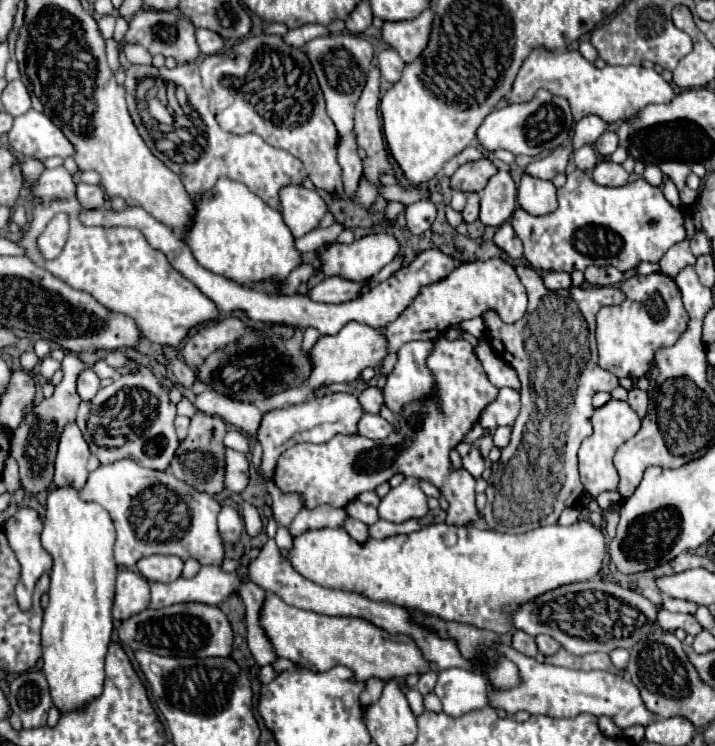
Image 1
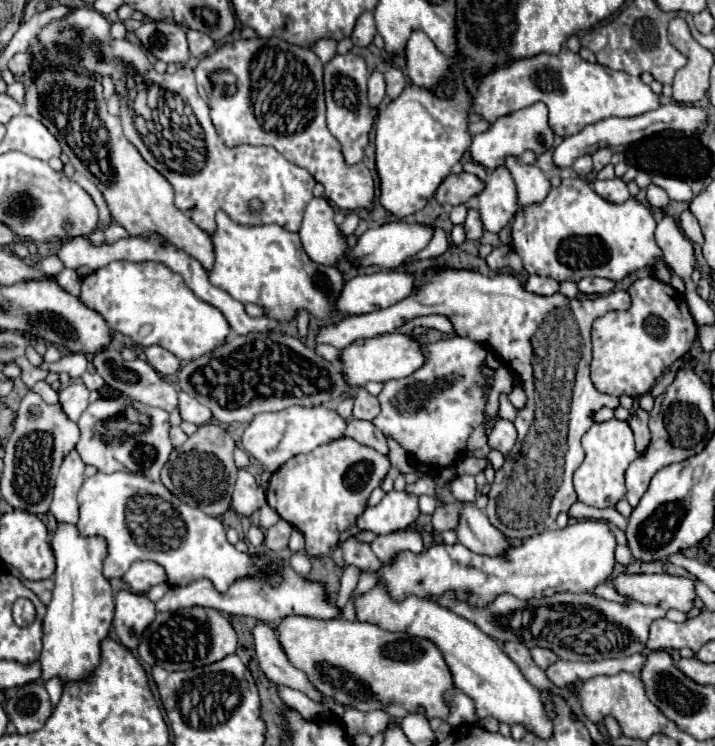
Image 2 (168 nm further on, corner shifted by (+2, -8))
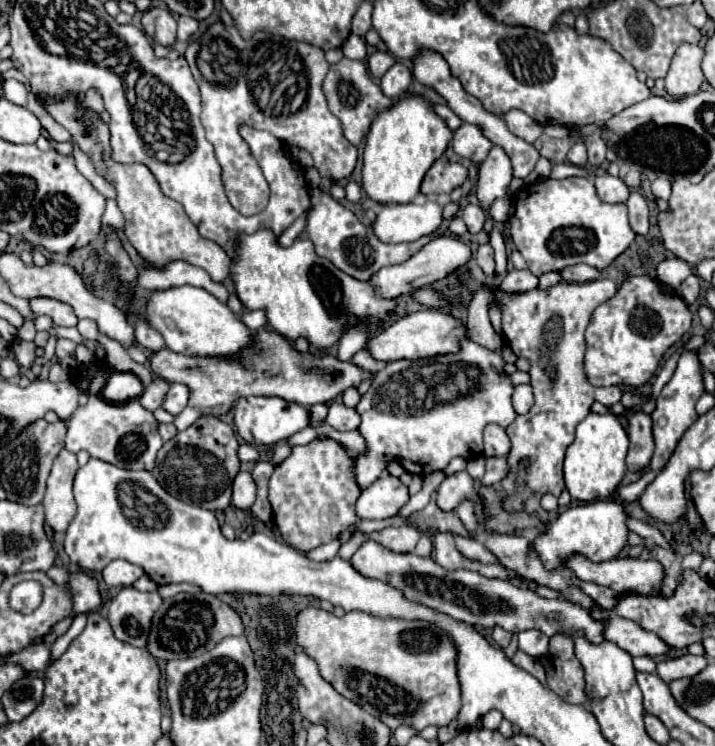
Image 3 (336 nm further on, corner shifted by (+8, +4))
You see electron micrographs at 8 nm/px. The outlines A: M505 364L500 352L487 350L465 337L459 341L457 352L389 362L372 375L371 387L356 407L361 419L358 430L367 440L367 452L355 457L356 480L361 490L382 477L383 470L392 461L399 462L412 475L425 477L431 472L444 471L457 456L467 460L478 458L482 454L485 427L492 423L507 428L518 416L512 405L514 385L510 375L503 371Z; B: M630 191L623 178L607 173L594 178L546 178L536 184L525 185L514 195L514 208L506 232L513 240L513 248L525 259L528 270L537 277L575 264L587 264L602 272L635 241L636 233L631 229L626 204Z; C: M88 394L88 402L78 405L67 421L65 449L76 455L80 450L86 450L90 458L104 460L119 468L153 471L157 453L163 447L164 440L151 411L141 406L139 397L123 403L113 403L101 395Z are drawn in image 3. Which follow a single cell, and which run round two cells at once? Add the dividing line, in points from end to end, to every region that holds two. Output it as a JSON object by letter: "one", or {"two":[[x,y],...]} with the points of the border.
{"A":"one","B":{"two":[[593,178],[596,194],[601,200],[625,203]]},"C":"one"}

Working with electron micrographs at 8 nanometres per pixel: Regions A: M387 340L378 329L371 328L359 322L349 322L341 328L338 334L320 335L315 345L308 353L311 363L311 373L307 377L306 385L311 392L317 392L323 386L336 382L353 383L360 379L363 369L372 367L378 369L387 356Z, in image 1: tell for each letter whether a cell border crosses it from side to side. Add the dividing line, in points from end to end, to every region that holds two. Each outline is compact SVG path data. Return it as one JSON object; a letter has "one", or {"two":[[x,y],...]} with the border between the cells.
{"A":"one"}

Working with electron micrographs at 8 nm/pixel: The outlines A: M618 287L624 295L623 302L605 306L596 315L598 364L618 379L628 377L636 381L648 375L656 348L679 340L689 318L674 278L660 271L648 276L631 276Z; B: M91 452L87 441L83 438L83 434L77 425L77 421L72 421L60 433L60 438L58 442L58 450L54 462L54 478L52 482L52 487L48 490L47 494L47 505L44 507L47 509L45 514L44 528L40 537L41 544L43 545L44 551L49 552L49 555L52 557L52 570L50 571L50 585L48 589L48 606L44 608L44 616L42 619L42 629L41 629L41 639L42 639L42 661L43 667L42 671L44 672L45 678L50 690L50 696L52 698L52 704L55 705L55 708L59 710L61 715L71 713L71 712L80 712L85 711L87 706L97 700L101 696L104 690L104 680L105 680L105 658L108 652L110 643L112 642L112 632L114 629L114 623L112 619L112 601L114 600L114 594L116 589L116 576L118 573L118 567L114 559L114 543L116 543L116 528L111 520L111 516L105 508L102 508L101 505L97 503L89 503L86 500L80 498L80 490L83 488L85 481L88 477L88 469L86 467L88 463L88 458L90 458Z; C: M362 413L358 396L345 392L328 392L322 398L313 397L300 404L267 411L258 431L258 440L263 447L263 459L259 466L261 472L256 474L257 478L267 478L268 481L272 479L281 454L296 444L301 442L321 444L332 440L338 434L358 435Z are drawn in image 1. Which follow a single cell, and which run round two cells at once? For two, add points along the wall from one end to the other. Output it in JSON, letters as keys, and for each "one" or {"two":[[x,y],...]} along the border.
{"A":"one","B":{"two":[[53,486],[71,484],[79,491]]},"C":"one"}

